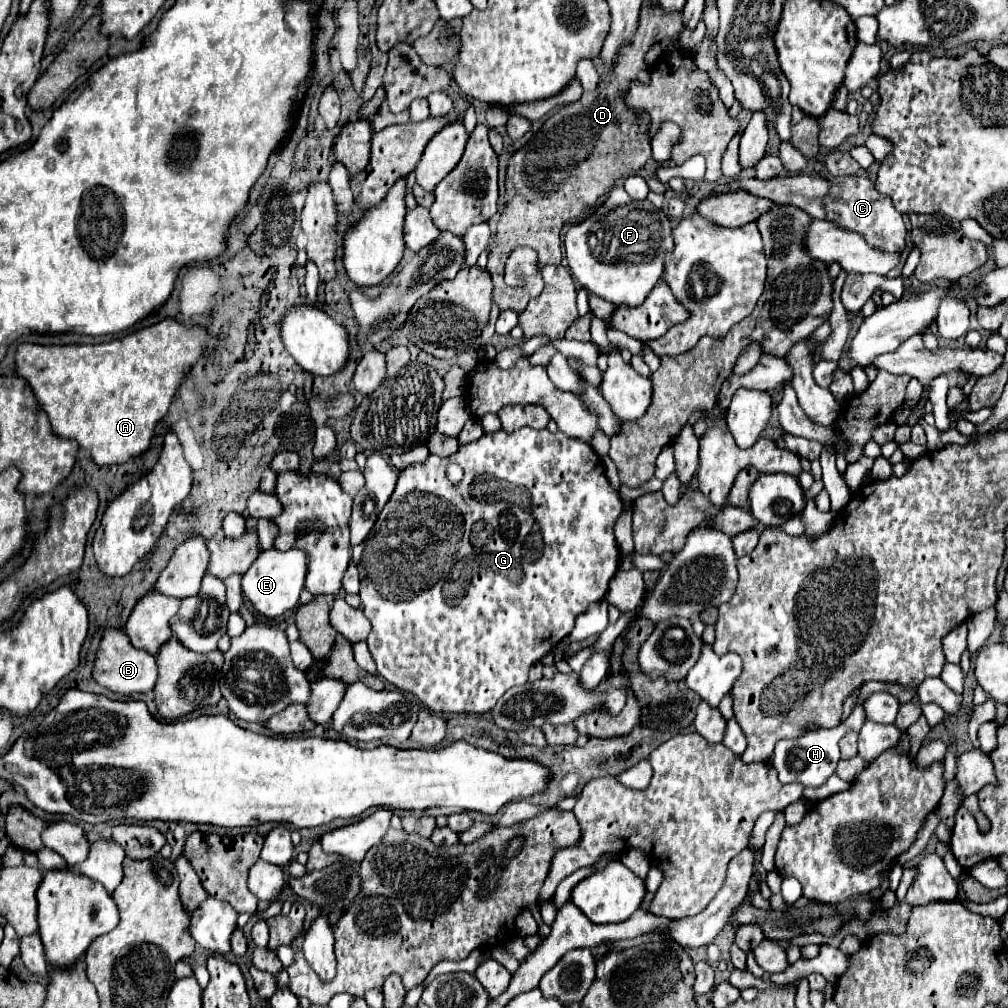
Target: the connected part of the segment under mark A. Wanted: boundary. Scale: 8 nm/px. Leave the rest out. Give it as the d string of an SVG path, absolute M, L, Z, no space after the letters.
M167 317L157 325L135 331L123 339L101 345L37 345L23 343L17 349L17 375L25 377L35 397L49 415L53 431L63 439L75 439L87 449L97 465L119 465L147 451L155 425L167 415L187 371L201 359L209 359L217 349L219 337L191 337L191 327Z

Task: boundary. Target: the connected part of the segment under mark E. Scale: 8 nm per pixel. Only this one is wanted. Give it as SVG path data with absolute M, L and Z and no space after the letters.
M279 549L261 551L261 555L243 575L243 593L261 615L279 617L285 611L291 611L297 607L299 595L305 587L307 565L309 565L307 553L303 551L285 551L285 553Z

